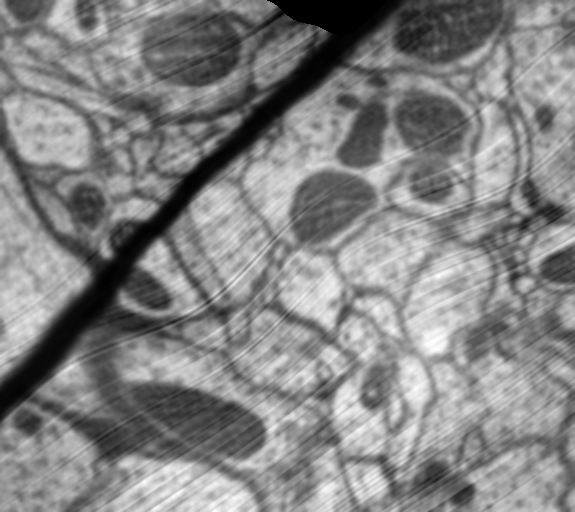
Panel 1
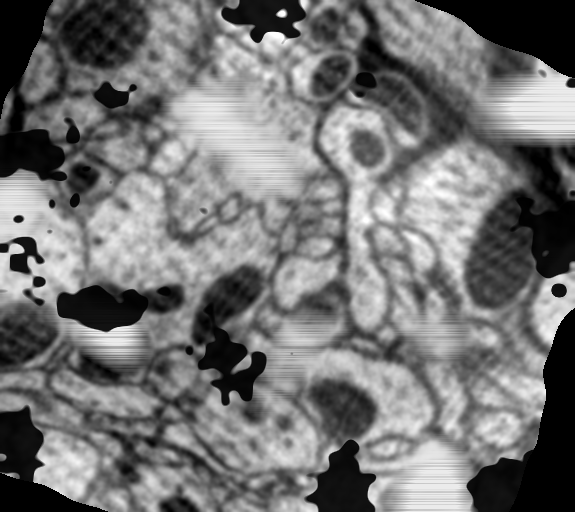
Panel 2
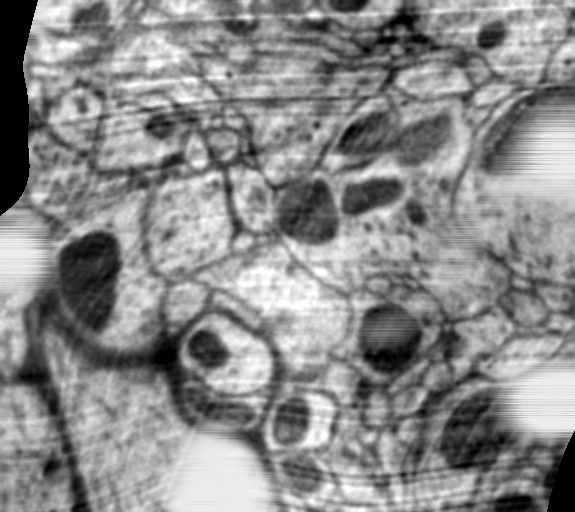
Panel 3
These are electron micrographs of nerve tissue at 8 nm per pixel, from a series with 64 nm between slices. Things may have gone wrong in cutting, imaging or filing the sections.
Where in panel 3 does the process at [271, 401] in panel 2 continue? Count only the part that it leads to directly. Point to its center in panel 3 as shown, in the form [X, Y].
[275, 79]

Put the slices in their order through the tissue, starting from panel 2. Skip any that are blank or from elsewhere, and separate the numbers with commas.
2, 1, 3

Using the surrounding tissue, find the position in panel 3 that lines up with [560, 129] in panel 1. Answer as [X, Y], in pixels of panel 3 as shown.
[484, 23]

